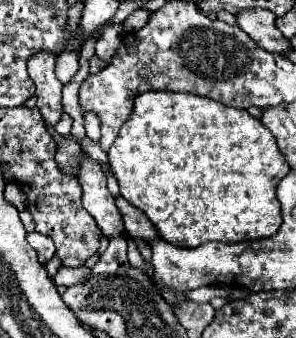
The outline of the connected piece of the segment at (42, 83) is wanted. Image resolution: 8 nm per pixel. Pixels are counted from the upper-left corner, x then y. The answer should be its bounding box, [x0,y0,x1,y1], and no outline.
[28,51,62,129]

